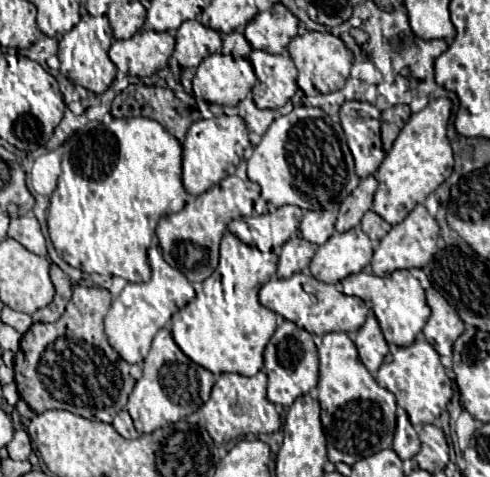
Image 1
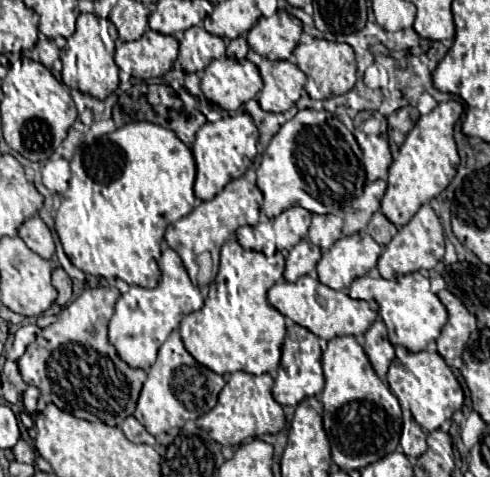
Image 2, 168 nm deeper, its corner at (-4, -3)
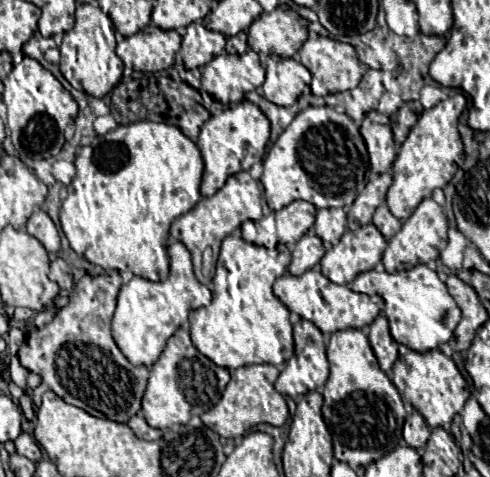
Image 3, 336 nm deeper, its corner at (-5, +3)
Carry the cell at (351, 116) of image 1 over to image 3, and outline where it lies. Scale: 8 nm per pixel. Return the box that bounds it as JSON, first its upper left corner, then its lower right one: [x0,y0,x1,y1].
[360,112,396,174]

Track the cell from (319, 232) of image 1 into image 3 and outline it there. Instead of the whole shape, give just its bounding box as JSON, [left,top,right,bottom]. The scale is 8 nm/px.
[314,208,346,246]

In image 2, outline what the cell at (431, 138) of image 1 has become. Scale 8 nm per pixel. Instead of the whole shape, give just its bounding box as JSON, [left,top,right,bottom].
[381,100,463,226]

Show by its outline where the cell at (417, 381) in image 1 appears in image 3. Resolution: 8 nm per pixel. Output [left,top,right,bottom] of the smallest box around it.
[392,350,470,428]

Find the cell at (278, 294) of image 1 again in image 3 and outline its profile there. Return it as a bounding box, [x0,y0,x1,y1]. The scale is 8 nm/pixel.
[274,270,384,334]

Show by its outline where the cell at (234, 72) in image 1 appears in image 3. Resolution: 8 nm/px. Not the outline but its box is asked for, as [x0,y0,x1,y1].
[202,49,265,104]

